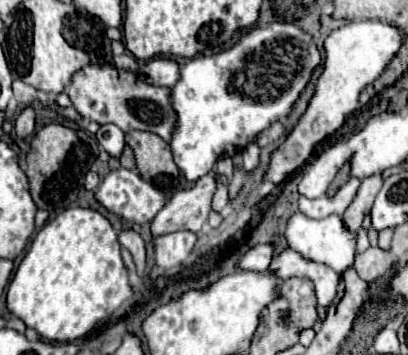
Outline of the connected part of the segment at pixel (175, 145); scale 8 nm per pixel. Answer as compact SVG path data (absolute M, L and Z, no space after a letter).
M268 22L264 26L256 24L252 30L242 32L240 40L228 50L212 56L194 56L180 66L180 80L170 88L172 110L176 114L176 128L170 138L170 148L182 176L188 182L196 182L216 166L218 158L234 156L238 150L254 142L272 122L284 120L320 64L320 50L306 30L286 22Z

